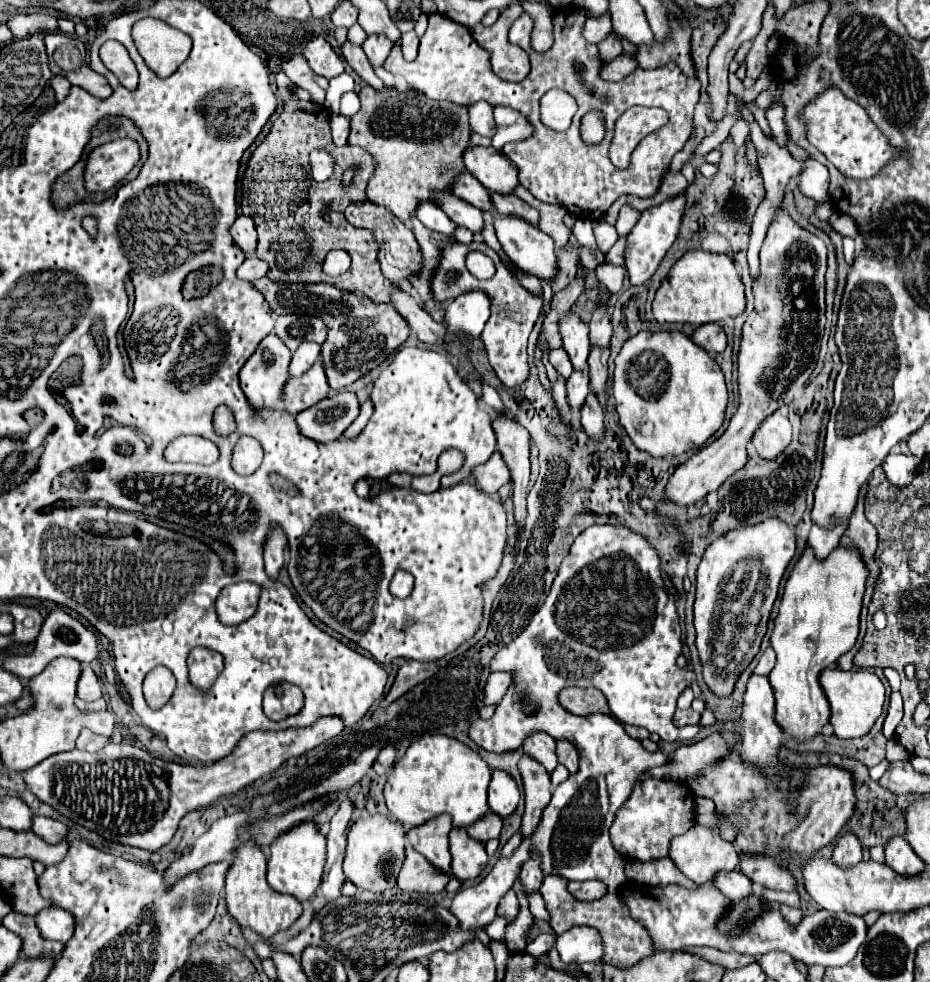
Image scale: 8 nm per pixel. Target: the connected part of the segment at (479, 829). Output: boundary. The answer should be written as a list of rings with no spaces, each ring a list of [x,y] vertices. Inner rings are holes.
[[[488,811],[488,815],[484,815],[484,819],[478,819],[466,831],[468,831],[468,835],[472,835],[472,839],[478,839],[478,841],[486,843],[488,839],[500,835],[500,831],[502,831],[502,819],[498,815],[492,815]]]

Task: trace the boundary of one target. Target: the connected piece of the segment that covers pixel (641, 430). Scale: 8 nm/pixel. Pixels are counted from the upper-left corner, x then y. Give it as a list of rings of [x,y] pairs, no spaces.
[[[640,331],[624,343],[614,363],[616,411],[638,449],[654,457],[682,455],[702,447],[720,429],[728,403],[724,373],[682,331]]]

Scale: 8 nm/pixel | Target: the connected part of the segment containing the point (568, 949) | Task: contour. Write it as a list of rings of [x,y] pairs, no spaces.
[[[576,925],[558,935],[556,949],[564,963],[598,963],[604,957],[604,943],[600,943],[600,931],[588,925]]]

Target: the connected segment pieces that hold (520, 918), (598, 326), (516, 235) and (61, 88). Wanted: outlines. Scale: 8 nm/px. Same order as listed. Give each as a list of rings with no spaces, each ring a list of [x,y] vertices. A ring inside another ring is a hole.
[[[516,879],[514,887],[512,887],[518,895],[520,901],[520,911],[516,915],[516,919],[506,927],[506,945],[510,953],[522,953],[526,949],[526,935],[530,931],[530,925],[534,921],[530,909],[528,909],[528,895],[524,895],[524,887],[520,887],[520,879]]]
[[[608,293],[602,295],[602,305],[594,311],[588,327],[590,327],[590,345],[592,347],[610,347],[610,337],[612,337],[612,325],[610,319],[606,315],[606,301],[608,301]]]
[[[496,215],[494,217],[494,227],[496,227],[496,235],[498,241],[504,249],[504,253],[526,273],[536,275],[536,277],[544,277],[544,279],[552,279],[556,275],[556,255],[554,255],[554,239],[544,233],[538,227],[532,227],[530,223],[524,223],[524,219],[520,219],[520,215]]]
[[[56,75],[56,77],[52,77],[50,83],[52,83],[54,91],[56,91],[56,101],[62,101],[68,95],[68,89],[70,89],[68,79],[64,79],[64,75]]]

